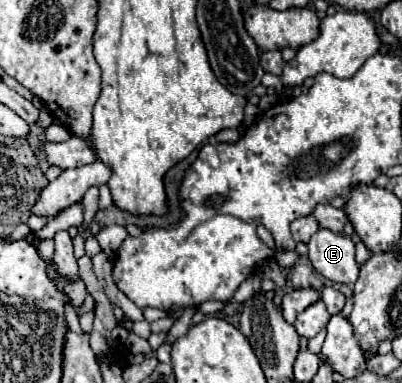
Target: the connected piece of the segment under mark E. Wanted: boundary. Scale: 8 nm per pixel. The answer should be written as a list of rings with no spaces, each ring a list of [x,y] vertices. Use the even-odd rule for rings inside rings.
[[[319,228],[307,246],[309,260],[321,276],[339,284],[355,284],[359,264],[355,260],[355,242],[349,236]]]

